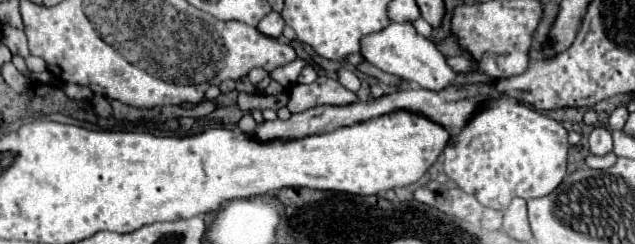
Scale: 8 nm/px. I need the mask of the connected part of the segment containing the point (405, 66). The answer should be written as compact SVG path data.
M390 23L386 29L364 37L362 55L374 67L396 77L402 77L406 81L414 81L428 91L442 91L450 87L456 79L456 71L450 69L446 57L438 51L438 47L430 39L418 35L412 23Z

